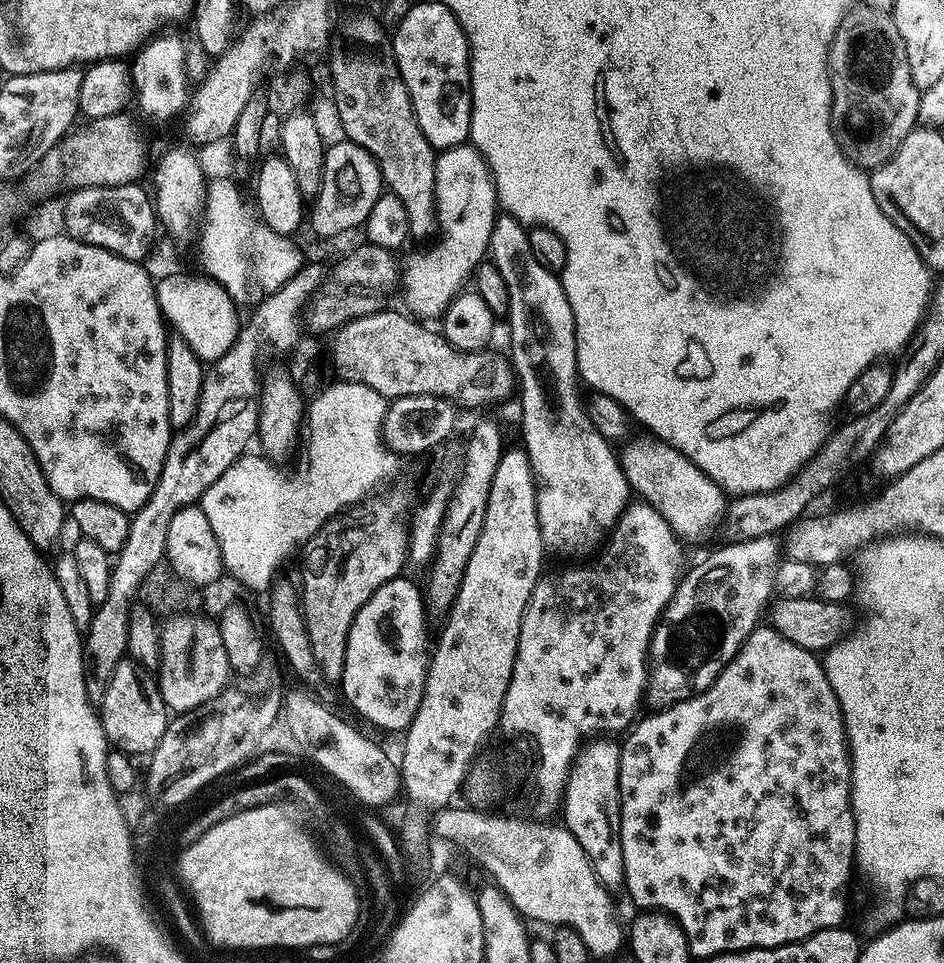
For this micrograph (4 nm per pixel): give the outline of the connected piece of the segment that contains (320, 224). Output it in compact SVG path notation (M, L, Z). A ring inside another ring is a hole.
M347 138L341 139L341 144L336 144L327 149L324 154L324 173L320 179L320 192L314 198L316 209L311 209L310 224L320 236L336 236L339 232L348 232L351 228L359 229L366 221L370 210L374 210L374 202L382 194L382 177L380 167L376 164L376 159L362 146L358 146L354 141Z

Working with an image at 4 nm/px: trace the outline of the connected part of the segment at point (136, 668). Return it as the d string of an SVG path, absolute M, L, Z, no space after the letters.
M125 658L120 661L110 678L104 702L98 708L98 715L109 745L125 754L151 754L162 742L163 732L170 719L170 710L164 704L160 685L154 679L153 673Z

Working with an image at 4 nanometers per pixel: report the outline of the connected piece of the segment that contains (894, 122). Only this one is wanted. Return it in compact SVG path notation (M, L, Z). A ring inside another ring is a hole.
M876 14L876 26L868 30L850 28L844 32L839 28L830 53L830 75L835 85L832 90L832 126L836 140L844 151L844 157L857 168L865 170L881 168L917 127L922 93L912 82L898 26L894 21L886 22L886 14Z

